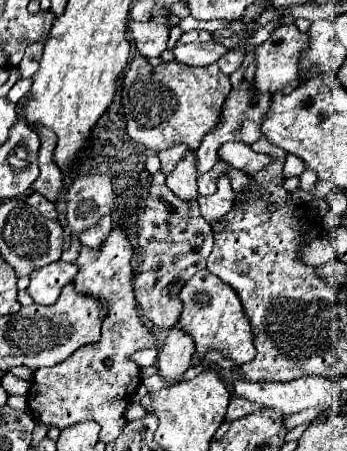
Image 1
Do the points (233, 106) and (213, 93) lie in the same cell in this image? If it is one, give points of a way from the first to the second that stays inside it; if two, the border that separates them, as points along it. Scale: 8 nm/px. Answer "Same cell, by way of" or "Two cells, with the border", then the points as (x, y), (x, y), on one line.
Two cells, with the border (196, 150), (198, 150), (204, 135), (210, 129), (213, 129), (213, 126), (216, 126), (220, 120), (222, 105), (224, 105), (224, 101), (233, 86)

